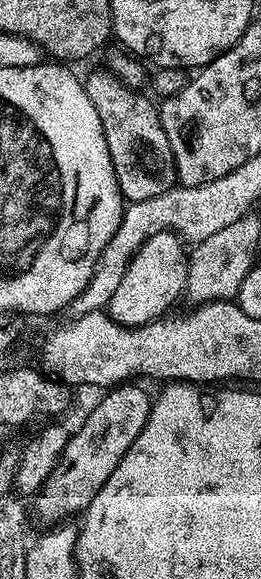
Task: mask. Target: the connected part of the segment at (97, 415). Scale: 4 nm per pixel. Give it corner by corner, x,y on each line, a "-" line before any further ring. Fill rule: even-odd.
128,382
110,389
104,395
107,397
84,418
83,425
76,432
74,429
68,435
65,450
59,455
59,463
48,474
47,480
33,500
35,512
41,519
59,522
64,518
71,518
74,512
76,514
82,513
89,506
89,502
93,502
97,490
101,490
101,486
105,486
109,474
113,474
113,470
117,470
117,462
121,462
121,458
125,458
129,446
133,446
137,434
141,434
141,430
151,413
152,397
150,395
147,397
146,390
138,388
137,385
138,383

